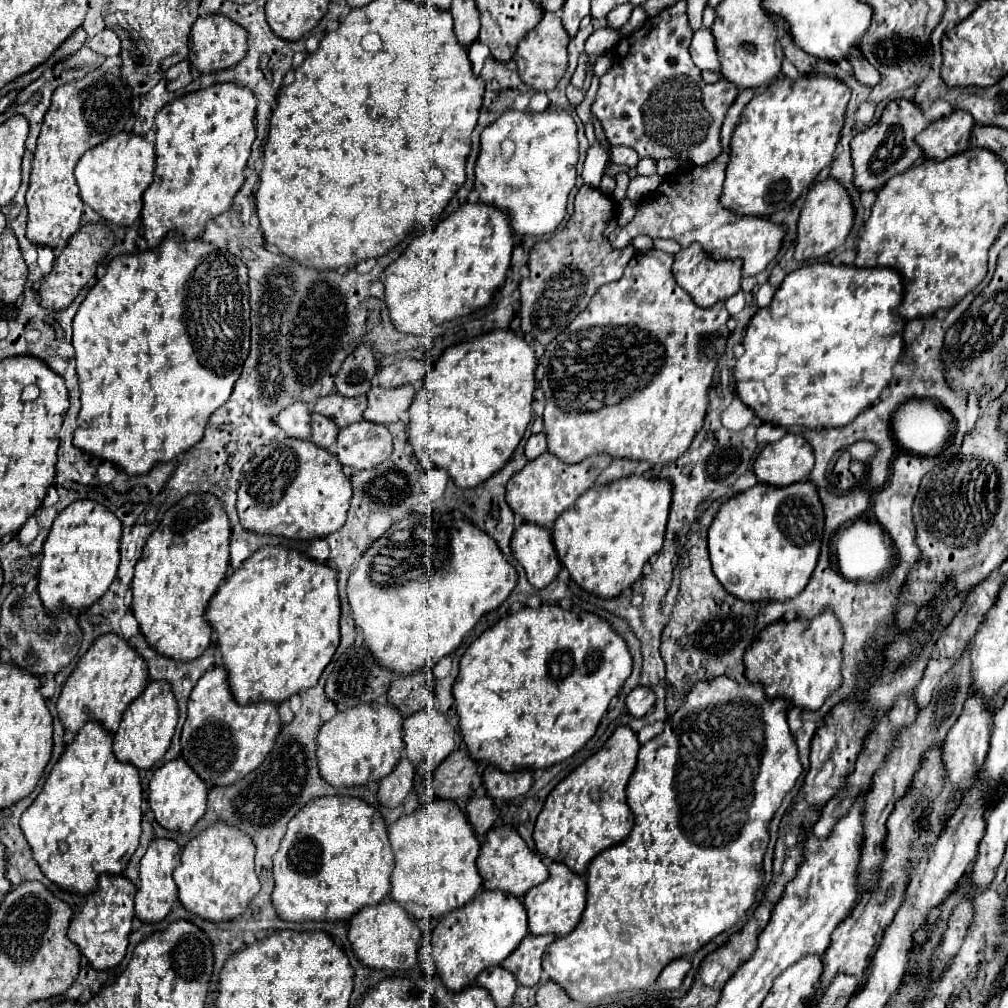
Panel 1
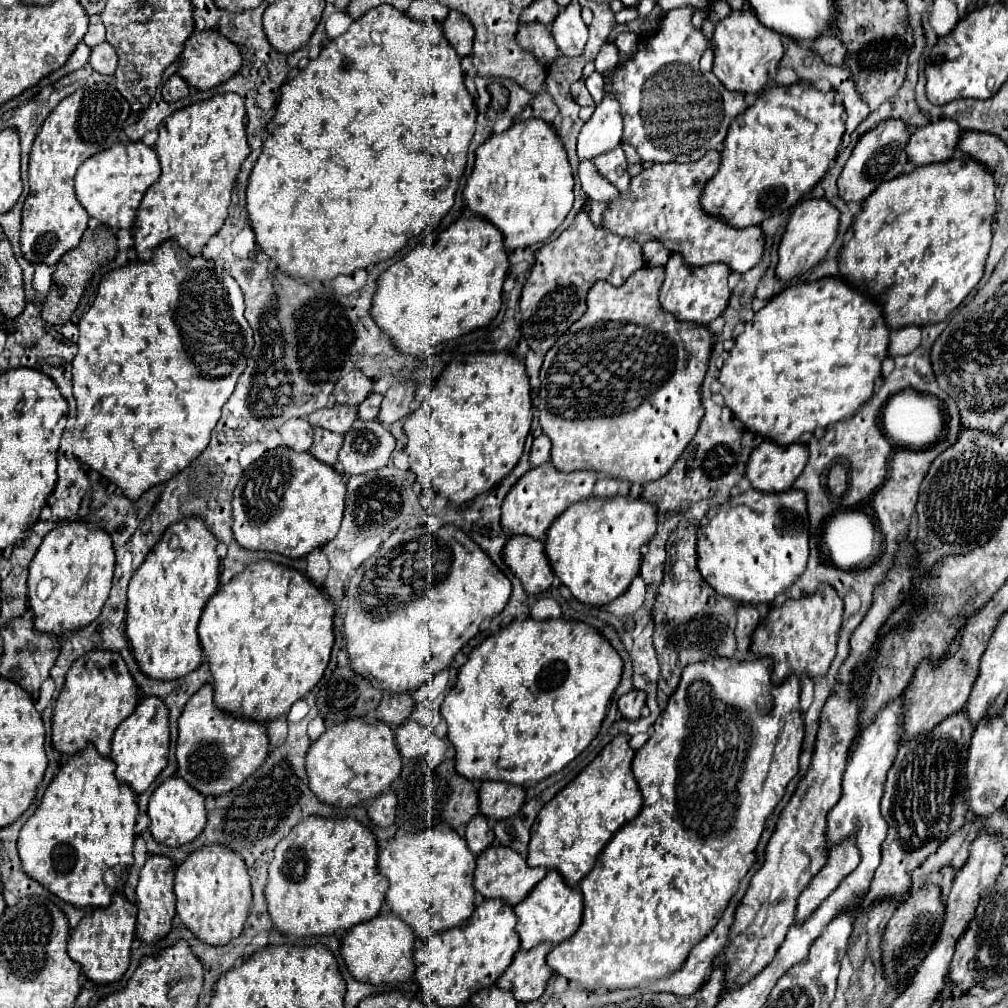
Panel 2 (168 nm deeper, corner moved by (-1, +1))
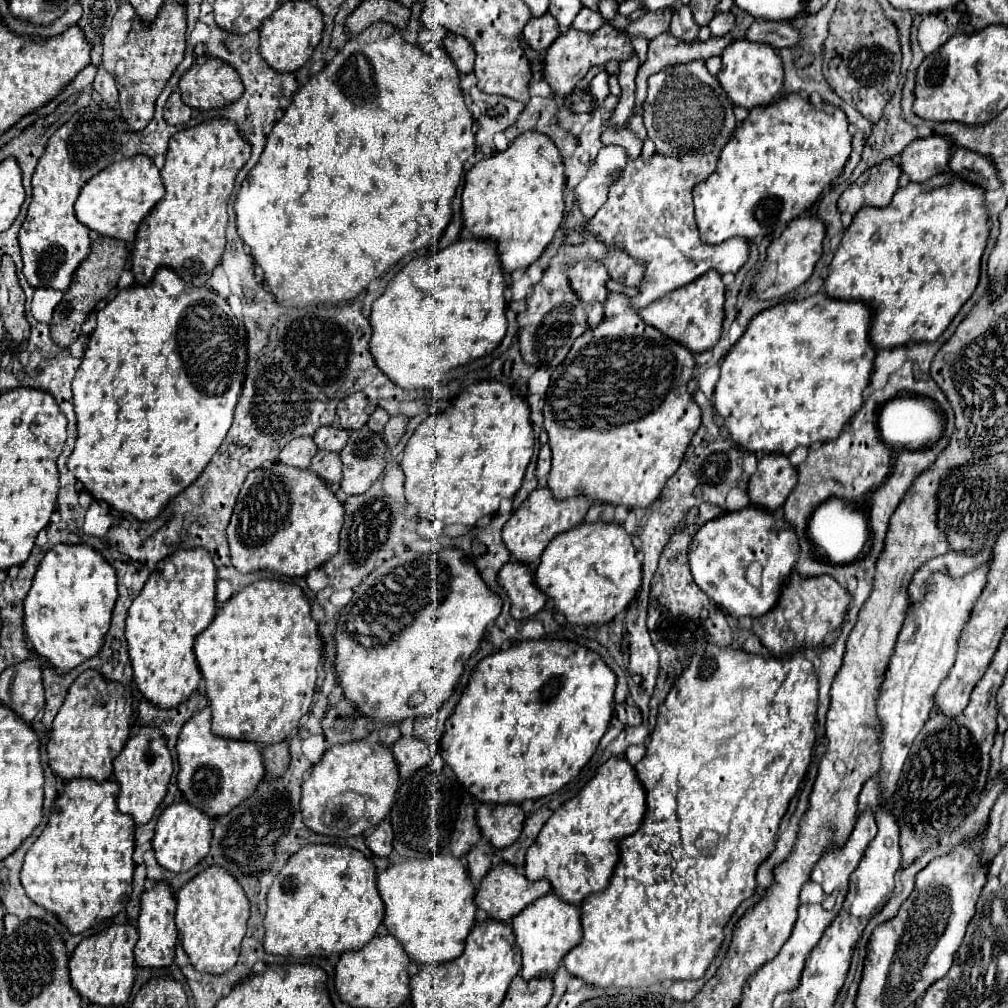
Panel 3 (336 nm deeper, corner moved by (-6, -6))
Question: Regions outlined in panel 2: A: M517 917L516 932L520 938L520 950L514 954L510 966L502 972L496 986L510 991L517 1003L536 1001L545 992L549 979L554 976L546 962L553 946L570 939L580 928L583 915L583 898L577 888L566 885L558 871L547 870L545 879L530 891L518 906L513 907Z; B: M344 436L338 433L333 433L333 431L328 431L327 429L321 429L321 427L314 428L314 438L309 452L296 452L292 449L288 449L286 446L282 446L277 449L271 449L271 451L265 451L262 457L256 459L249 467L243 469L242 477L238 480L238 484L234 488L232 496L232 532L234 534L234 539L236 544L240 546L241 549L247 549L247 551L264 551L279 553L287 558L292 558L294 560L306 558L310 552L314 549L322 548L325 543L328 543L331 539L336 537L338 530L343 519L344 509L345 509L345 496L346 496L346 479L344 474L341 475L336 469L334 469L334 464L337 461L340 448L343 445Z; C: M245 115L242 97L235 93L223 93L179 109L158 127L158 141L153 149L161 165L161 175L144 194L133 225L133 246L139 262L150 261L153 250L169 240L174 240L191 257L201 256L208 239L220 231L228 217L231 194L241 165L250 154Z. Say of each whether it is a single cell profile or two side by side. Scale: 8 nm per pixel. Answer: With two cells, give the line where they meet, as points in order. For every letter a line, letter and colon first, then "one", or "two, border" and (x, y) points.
A: two, border (553, 945), (545, 941), (527, 950), (520, 948)
B: two, border (308, 452), (319, 461), (332, 466)
C: one

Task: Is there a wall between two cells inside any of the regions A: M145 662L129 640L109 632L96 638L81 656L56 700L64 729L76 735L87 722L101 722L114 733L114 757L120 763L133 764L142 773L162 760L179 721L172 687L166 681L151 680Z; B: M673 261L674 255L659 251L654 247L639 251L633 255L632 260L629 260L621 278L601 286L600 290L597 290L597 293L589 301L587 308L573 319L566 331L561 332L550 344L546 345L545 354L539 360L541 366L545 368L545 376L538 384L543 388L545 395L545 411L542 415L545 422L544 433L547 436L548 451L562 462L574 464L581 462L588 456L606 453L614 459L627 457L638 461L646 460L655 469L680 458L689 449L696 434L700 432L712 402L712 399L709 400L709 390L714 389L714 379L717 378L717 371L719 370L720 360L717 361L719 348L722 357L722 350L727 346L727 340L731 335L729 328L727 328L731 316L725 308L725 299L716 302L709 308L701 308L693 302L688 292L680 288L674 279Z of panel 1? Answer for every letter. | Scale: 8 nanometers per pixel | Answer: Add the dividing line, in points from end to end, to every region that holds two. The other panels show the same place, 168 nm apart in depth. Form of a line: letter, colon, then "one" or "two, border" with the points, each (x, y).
A: two, border (150, 679), (143, 691), (124, 710), (114, 733)
B: one

